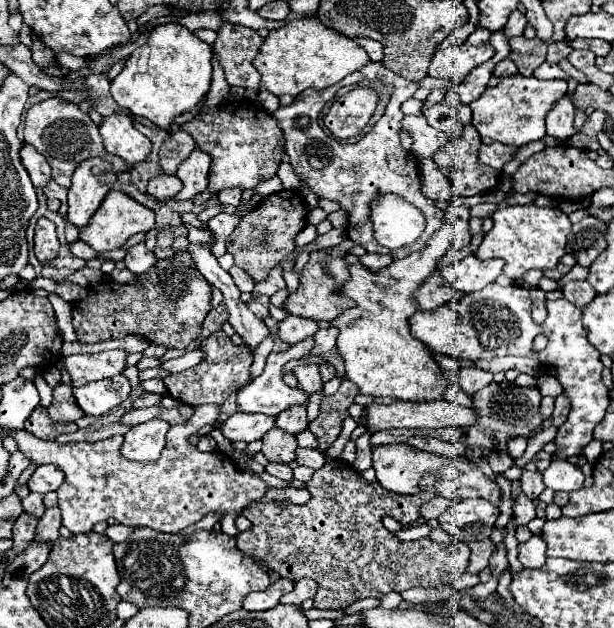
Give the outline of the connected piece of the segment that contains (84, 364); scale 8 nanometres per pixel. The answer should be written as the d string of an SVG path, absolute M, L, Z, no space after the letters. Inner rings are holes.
M102 351L94 355L70 355L66 357L66 371L72 377L72 387L80 387L92 381L108 379L126 369L126 351Z

